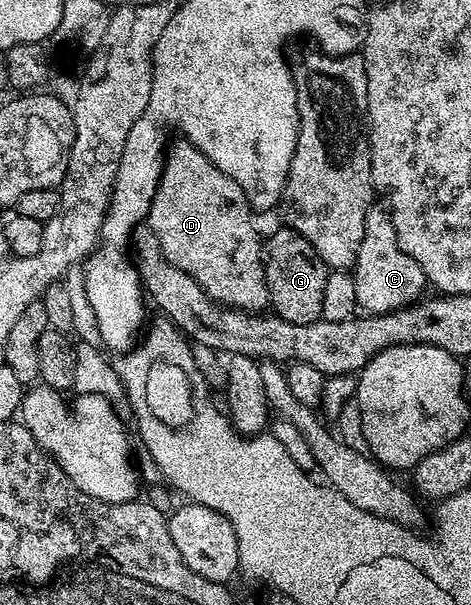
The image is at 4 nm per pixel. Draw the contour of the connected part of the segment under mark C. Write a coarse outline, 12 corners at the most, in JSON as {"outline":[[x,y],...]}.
{"outline":[[367,211],[352,275],[359,309],[413,305],[428,284],[389,211]]}

